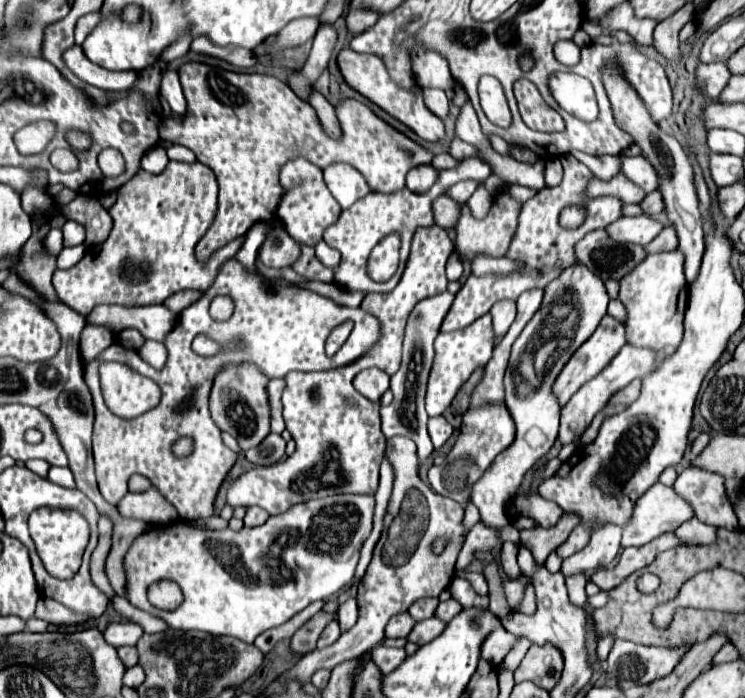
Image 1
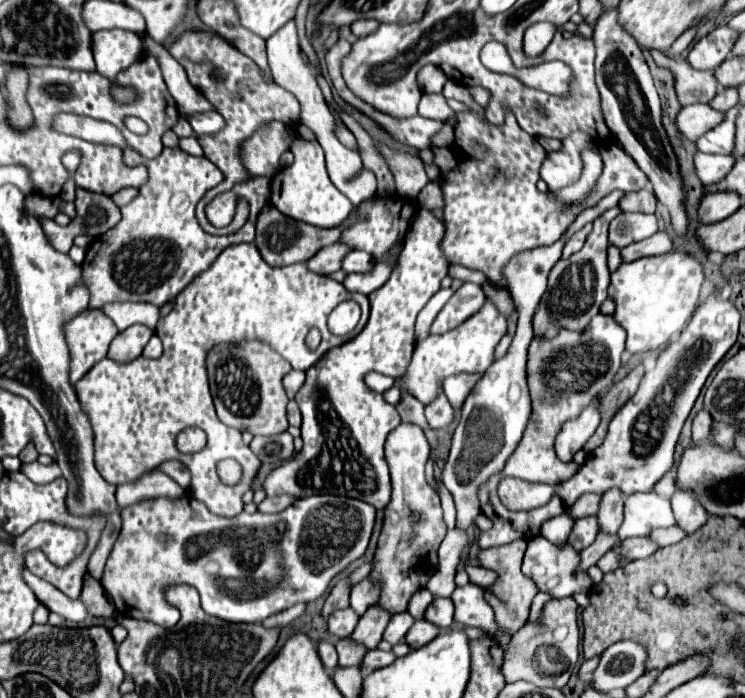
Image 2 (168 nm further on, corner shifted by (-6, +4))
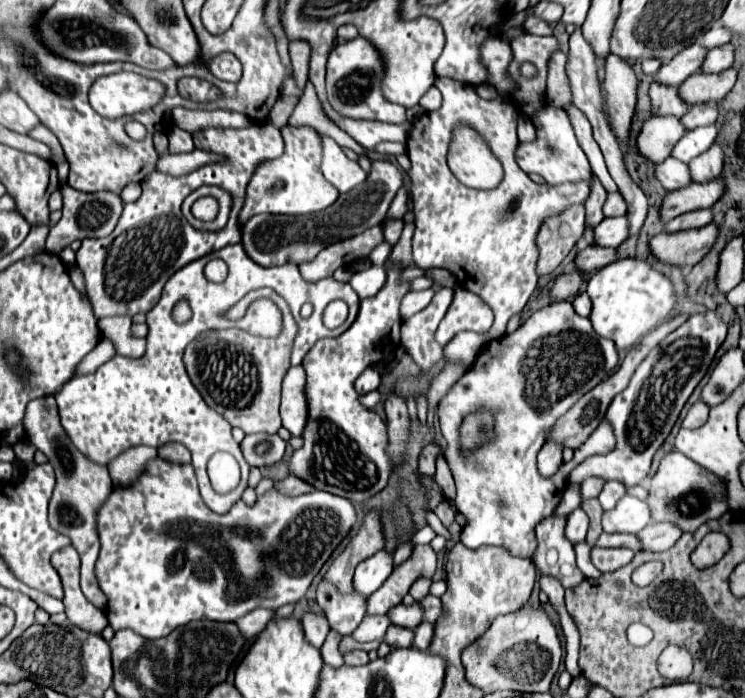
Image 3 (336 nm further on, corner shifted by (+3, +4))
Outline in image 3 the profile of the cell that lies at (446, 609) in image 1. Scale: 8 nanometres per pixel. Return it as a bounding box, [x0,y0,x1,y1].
[387,603,423,629]

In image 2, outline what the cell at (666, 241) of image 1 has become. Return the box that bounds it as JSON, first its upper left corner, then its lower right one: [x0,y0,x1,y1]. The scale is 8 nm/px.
[620,231,672,261]

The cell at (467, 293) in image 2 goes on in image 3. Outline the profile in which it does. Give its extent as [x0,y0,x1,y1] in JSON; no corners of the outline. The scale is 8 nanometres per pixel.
[401,287,453,373]

